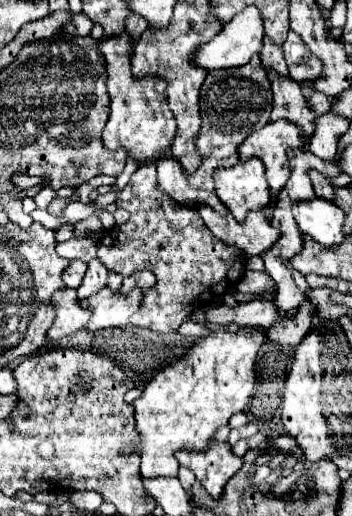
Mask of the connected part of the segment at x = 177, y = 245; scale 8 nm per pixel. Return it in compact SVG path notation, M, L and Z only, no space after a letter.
M147 162L121 190L117 206L125 208L131 216L127 222L107 230L101 236L97 256L107 270L121 272L122 276L143 270L157 276L157 284L143 292L141 306L131 316L130 323L167 334L177 332L181 322L185 322L197 308L205 306L215 296L221 300L227 292L227 284L229 288L237 284L245 270L245 254L235 246L219 242L219 238L203 226L199 214L171 202L171 198L159 190L156 173L155 162Z

